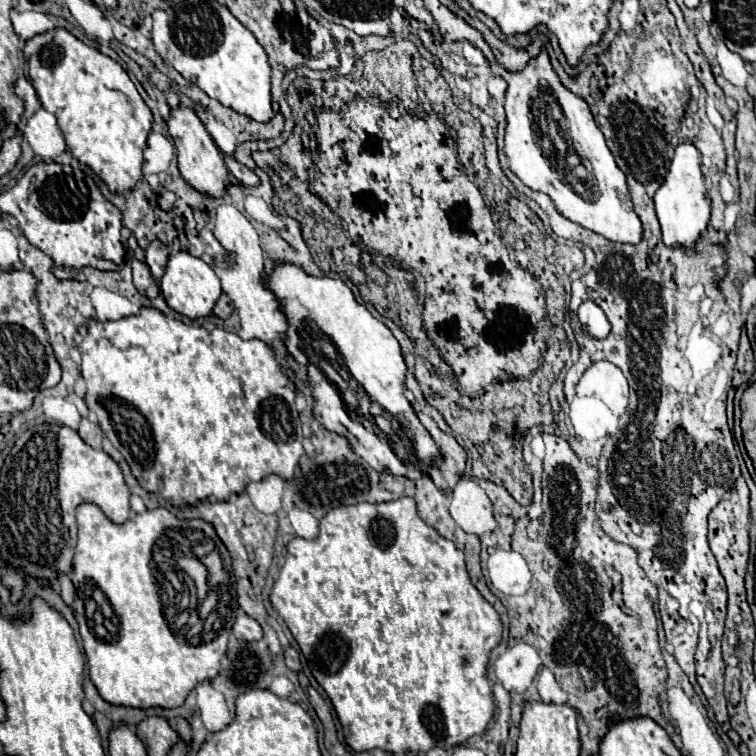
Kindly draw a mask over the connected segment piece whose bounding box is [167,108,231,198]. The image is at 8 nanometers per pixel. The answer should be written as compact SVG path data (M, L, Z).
M179 108L171 110L171 120L167 120L169 136L175 142L177 148L177 158L179 158L179 172L183 180L193 186L197 192L207 194L211 198L221 198L225 196L227 186L231 184L229 180L229 170L225 168L223 154L215 146L213 138L209 138L209 132L205 130L203 122L197 118L197 114L191 108Z

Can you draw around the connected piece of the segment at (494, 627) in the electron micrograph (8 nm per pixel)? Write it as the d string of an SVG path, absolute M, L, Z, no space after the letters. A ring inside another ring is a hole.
M405 496L393 502L379 502L379 504L361 502L361 504L337 506L329 510L319 522L317 538L313 540L293 538L287 544L285 564L279 572L279 578L275 580L275 586L271 592L271 604L275 612L285 620L293 638L297 640L303 656L309 662L311 674L315 676L319 686L327 692L329 700L333 702L333 708L343 726L345 742L353 750L363 752L363 750L381 748L391 754L401 754L405 750L427 752L429 748L435 748L435 746L451 748L451 746L467 742L475 734L483 734L489 722L493 720L495 698L493 698L493 690L487 678L487 664L489 664L489 652L501 642L499 614L471 584L471 578L465 568L463 552L459 552L451 540L439 536L435 528L419 520L413 498Z

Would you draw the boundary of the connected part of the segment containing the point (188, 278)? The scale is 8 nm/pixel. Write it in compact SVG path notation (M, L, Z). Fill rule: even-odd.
M177 252L175 256L169 256L169 264L165 270L165 276L161 278L161 292L165 296L165 302L171 310L195 320L201 316L211 314L215 302L221 296L221 284L217 274L209 264L205 264L201 258L191 256L189 252Z

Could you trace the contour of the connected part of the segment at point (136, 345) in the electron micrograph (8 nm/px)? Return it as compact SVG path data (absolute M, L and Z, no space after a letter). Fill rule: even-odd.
M141 306L137 316L127 316L119 320L107 320L101 322L97 318L87 322L87 332L77 344L77 350L81 352L81 376L87 384L85 404L91 414L95 414L99 426L103 428L105 436L113 442L113 446L123 454L127 464L131 466L133 476L139 480L139 484L153 494L159 494L167 502L175 506L195 504L195 500L203 500L207 496L215 496L217 500L227 500L231 494L243 492L243 488L249 482L263 480L271 472L279 474L281 478L293 478L295 468L299 464L299 458L305 454L303 450L303 432L301 432L301 420L299 412L295 408L295 392L287 388L289 378L281 370L281 366L275 360L273 350L263 344L261 340L243 340L235 332L227 332L223 328L207 330L197 322L186 324L181 320L165 316L155 308Z

